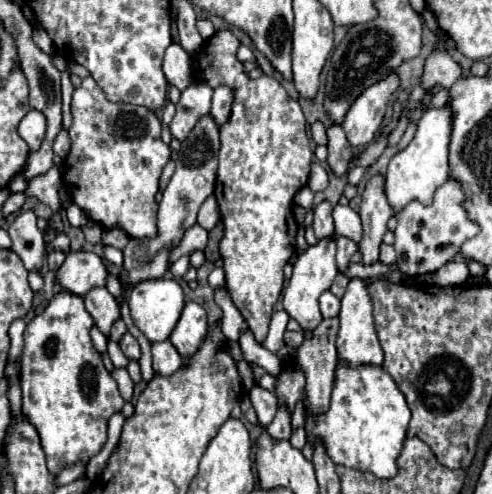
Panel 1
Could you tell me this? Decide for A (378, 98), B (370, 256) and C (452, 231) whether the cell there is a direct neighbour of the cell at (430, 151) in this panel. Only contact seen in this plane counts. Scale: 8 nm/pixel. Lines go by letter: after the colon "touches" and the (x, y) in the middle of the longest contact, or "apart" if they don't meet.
A: apart
B: touches (386, 195)
C: touches (423, 203)

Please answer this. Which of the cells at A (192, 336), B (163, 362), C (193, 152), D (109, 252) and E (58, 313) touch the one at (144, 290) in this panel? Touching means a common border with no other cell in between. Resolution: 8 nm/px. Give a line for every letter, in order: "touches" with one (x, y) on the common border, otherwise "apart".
A: touches (177, 321)
B: touches (160, 341)
C: touches (149, 279)
D: apart
E: apart

